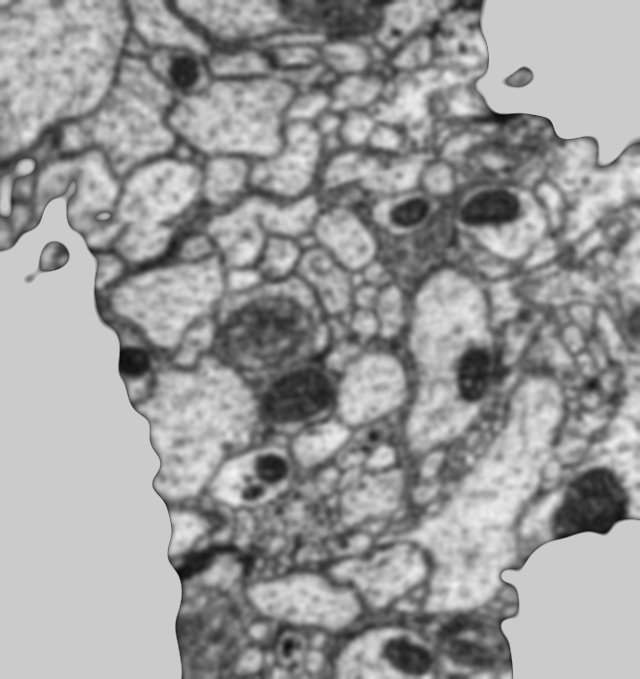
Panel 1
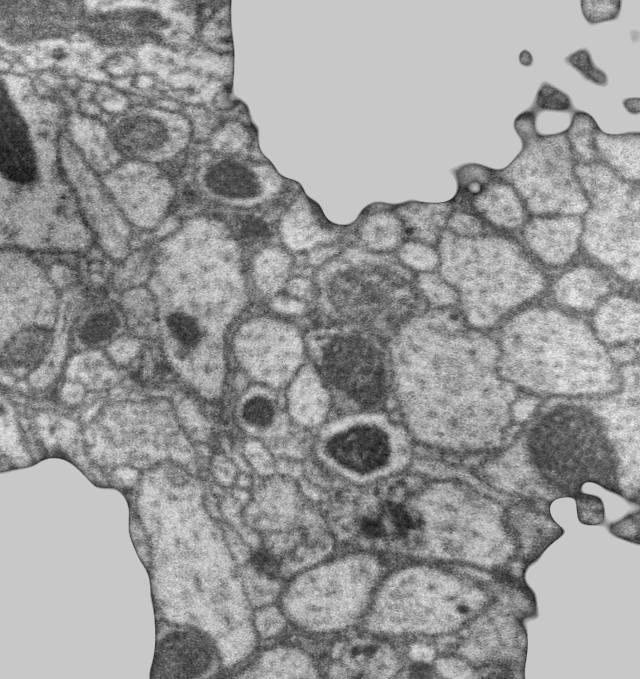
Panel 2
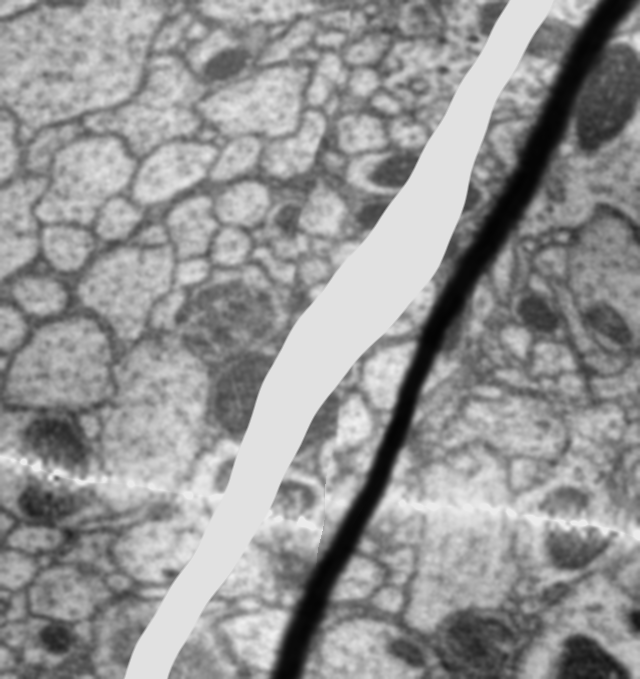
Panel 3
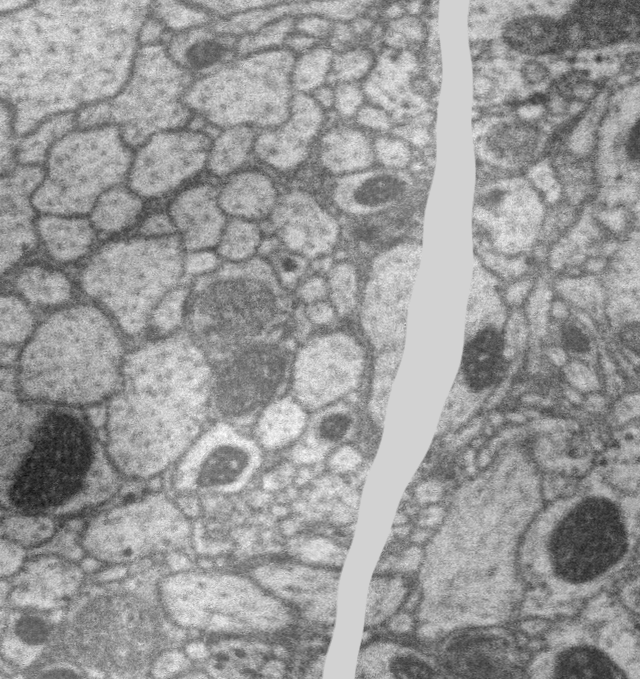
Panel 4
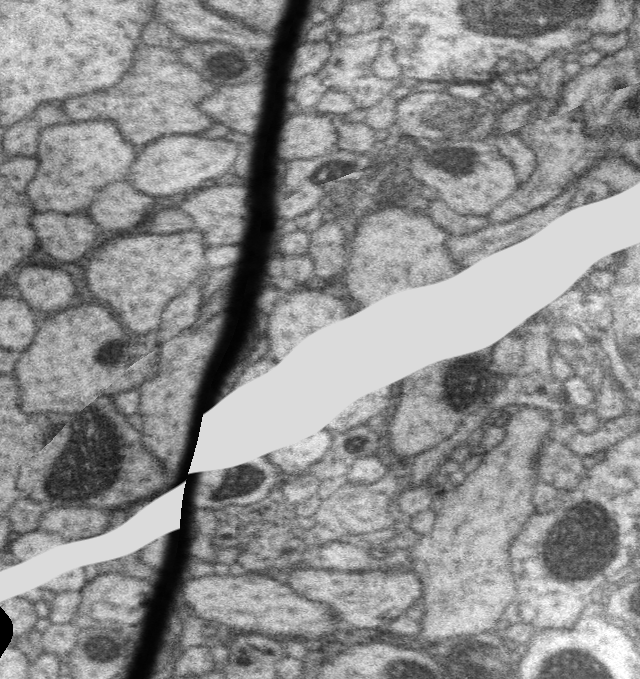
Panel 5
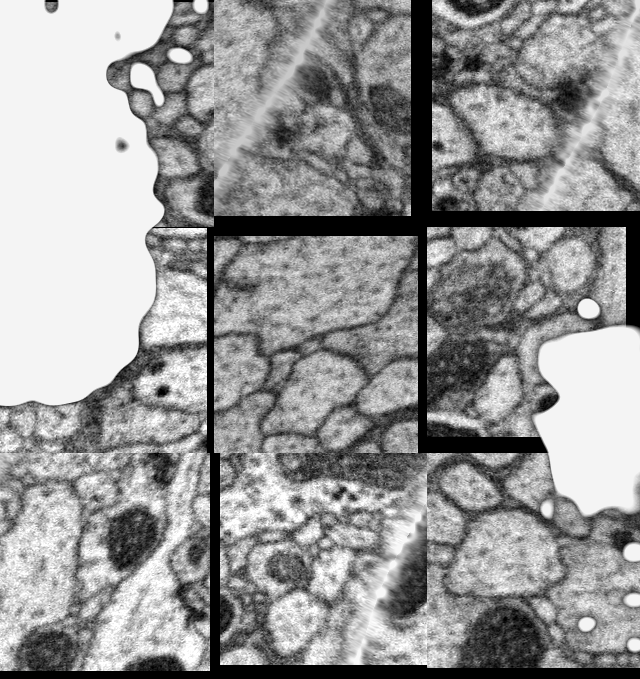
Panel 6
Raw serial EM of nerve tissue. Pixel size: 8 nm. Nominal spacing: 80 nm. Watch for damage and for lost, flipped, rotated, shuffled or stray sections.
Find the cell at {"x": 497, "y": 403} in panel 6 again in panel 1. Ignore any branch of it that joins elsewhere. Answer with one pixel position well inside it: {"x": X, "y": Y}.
{"x": 314, "y": 447}

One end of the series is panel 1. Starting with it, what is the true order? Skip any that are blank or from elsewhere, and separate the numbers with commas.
1, 5, 4, 3, 2, 6

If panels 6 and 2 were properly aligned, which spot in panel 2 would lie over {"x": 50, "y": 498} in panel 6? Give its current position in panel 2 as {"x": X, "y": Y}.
{"x": 173, "y": 490}

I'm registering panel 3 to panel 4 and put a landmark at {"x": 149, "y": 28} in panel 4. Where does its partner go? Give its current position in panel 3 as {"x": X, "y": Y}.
{"x": 154, "y": 44}

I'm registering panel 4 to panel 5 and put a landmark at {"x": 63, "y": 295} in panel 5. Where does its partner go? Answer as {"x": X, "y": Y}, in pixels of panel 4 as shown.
{"x": 59, "y": 297}

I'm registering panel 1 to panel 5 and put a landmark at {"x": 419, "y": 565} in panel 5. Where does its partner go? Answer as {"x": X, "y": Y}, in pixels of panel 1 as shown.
{"x": 420, "y": 545}

